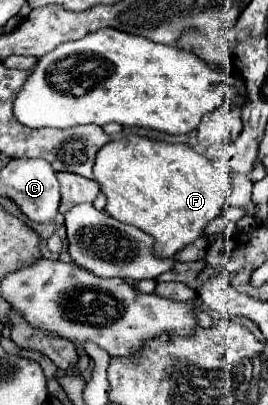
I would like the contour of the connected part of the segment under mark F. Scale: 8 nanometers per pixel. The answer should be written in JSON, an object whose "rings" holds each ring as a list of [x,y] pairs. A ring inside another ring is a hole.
{"rings":[[[138,135],[106,143],[96,155],[94,179],[100,183],[102,193],[106,195],[106,213],[122,223],[130,223],[150,233],[156,239],[154,251],[160,257],[172,257],[176,251],[184,249],[194,239],[204,235],[202,231],[204,225],[222,213],[232,189],[230,173],[220,171],[194,147],[184,143],[178,145],[156,143],[148,137],[138,137]]]}

